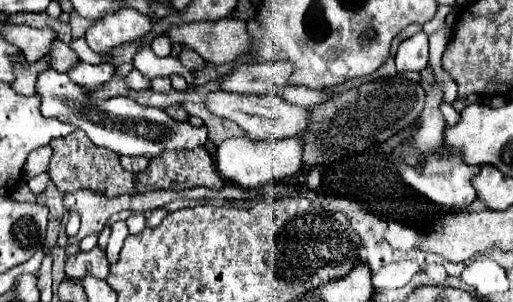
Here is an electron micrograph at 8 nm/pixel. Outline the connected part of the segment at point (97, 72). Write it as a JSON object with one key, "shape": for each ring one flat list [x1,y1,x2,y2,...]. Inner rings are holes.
{"shape":[[81,63,79,67,69,71,69,77,73,83,87,87,89,91,105,85,111,77,113,77,113,65,89,65,89,63]]}

